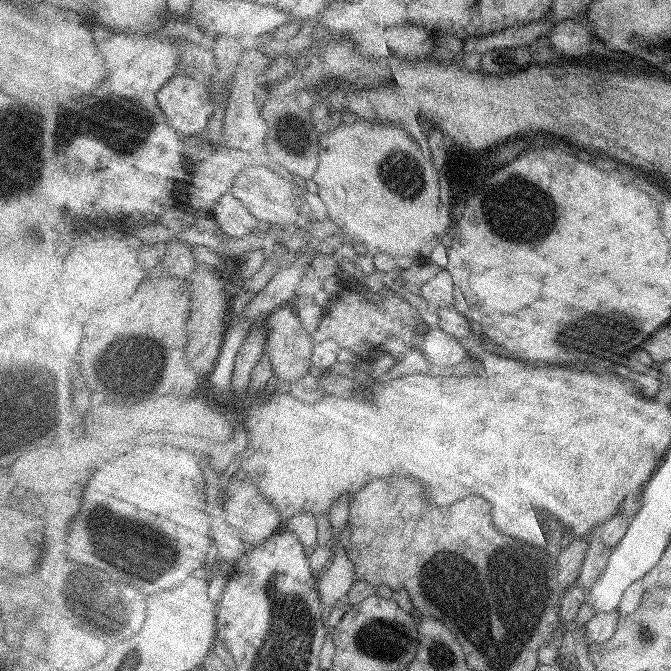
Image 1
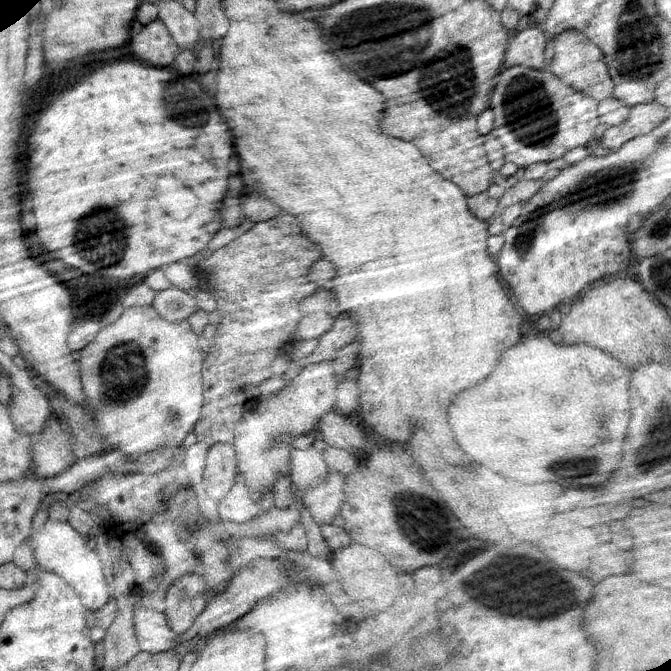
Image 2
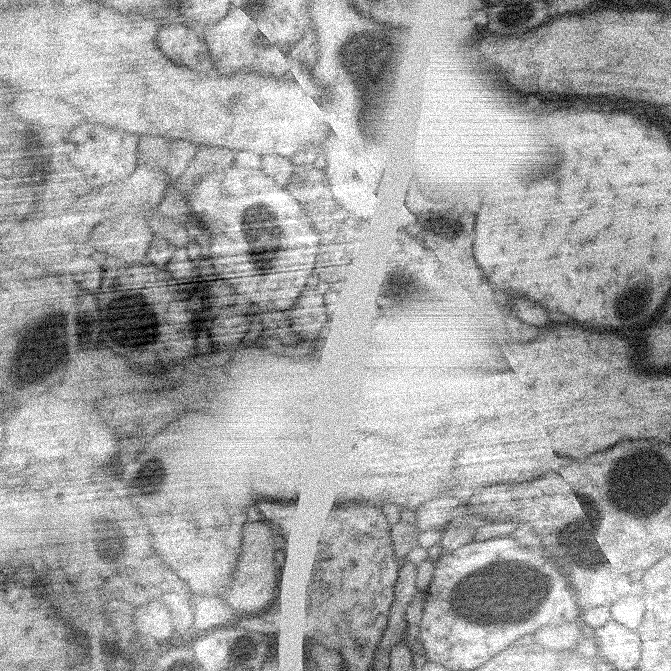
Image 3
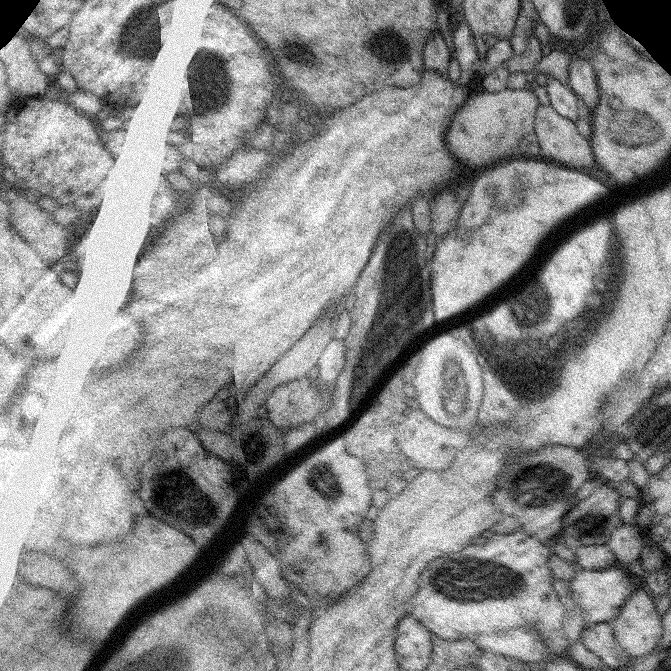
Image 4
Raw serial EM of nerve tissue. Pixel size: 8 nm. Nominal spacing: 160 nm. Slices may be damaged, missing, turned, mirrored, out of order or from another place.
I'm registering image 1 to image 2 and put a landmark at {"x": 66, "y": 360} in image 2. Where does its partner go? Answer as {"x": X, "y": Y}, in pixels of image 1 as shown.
{"x": 433, "y": 94}

